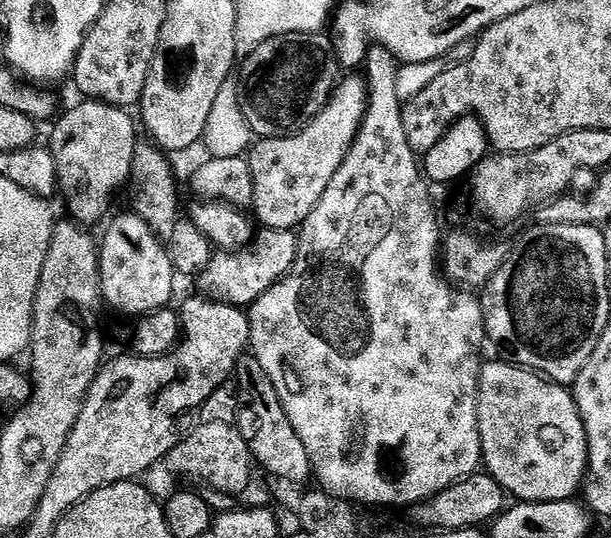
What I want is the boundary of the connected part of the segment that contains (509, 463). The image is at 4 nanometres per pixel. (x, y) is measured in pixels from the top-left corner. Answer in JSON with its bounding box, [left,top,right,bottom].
[474,360,588,502]

